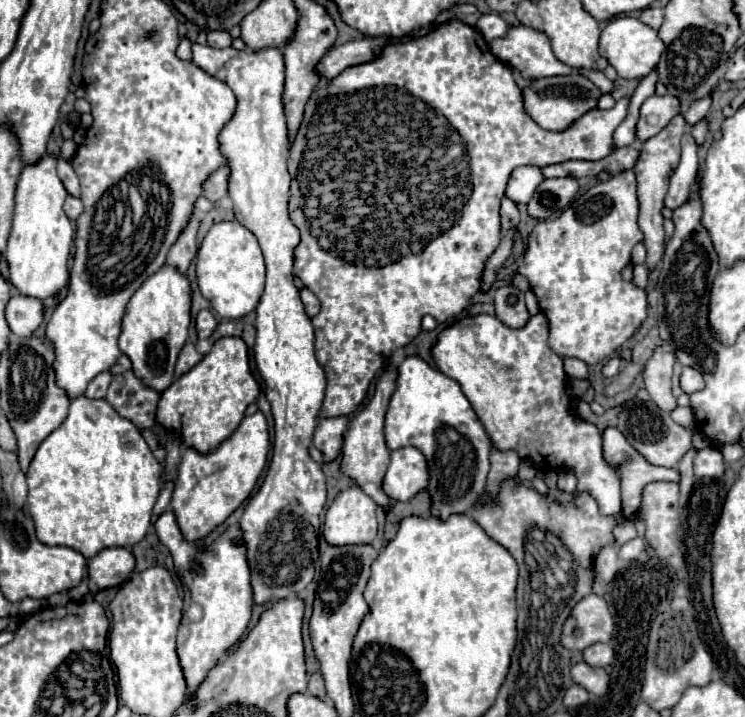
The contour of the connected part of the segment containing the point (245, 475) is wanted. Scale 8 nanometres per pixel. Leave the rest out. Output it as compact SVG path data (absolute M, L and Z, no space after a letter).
M257 411L245 417L241 425L211 453L199 453L187 447L177 467L177 479L171 499L171 511L185 539L197 541L221 525L251 493L255 487L269 453L269 429L265 415Z

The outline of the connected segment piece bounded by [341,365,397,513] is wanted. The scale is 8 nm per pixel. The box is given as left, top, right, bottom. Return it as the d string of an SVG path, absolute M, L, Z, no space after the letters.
M389 365L381 373L381 377L377 381L377 391L375 391L373 399L349 423L349 429L345 433L345 443L343 443L343 461L341 461L343 473L349 475L367 495L371 495L375 499L375 503L385 513L389 511L389 501L391 499L383 493L383 477L385 477L385 471L389 467L389 455L391 455L391 451L387 449L385 437L383 437L383 417L385 417L389 399L393 395L393 379L395 377L397 377L397 369L393 365Z

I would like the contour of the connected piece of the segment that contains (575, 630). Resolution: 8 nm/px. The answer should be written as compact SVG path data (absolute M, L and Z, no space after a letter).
M591 593L573 609L561 631L561 645L569 651L583 651L593 643L607 643L613 635L613 617L603 597Z

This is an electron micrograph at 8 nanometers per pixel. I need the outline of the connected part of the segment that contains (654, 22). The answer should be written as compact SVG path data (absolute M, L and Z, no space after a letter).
M643 9L643 13L641 13L641 17L639 17L639 21L643 21L645 25L649 25L651 29L659 29L661 27L661 23L663 23L663 9Z

